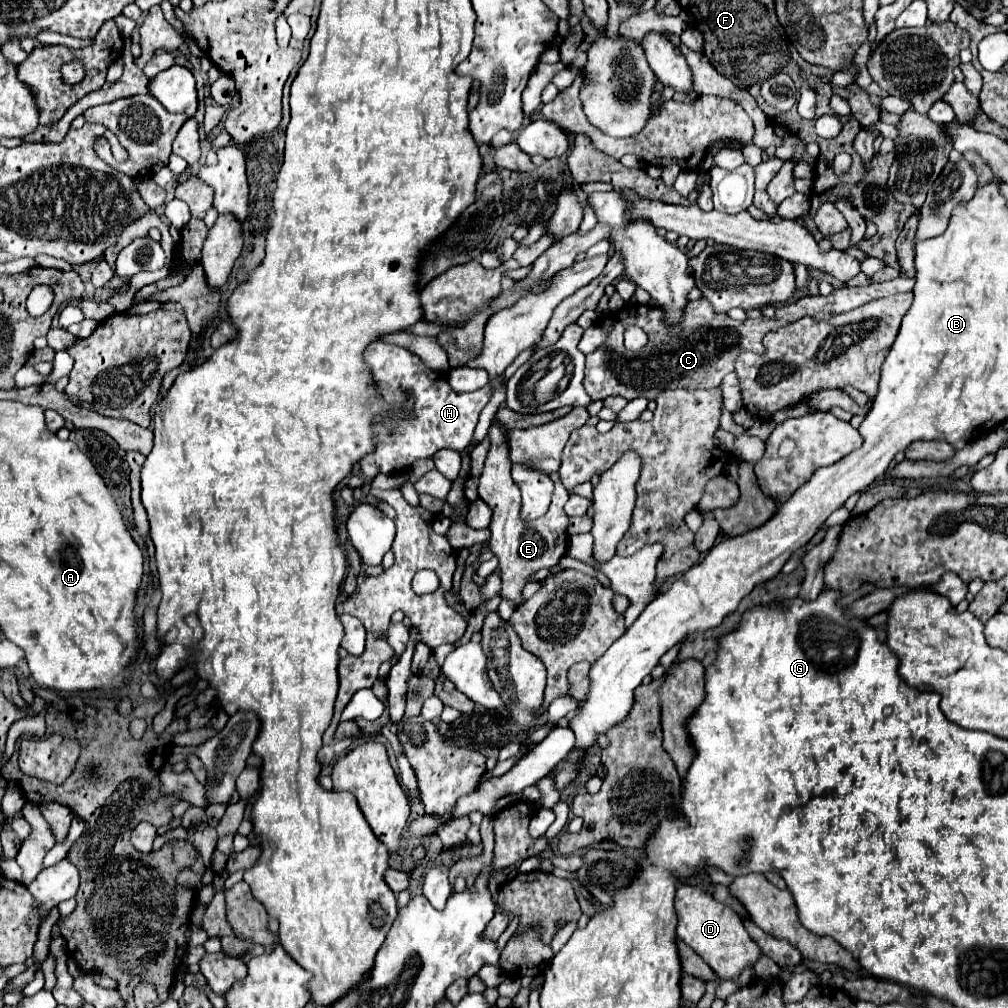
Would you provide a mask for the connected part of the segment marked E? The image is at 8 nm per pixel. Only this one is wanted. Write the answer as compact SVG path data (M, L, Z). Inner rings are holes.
M496 423L490 427L488 435L490 435L492 445L490 445L490 451L486 457L484 473L478 483L478 495L486 505L490 505L490 511L492 511L492 521L488 525L488 529L490 529L488 547L500 561L498 569L500 569L502 589L498 595L502 599L512 601L518 607L524 603L522 589L530 581L530 577L534 573L538 573L540 569L556 567L568 551L568 533L566 533L568 515L564 521L564 503L568 501L570 493L564 489L564 485L560 481L556 481L556 489L553 491L547 513L532 521L520 521L520 489L516 487L516 483L510 477L512 463L508 459L508 443L504 441L502 433L504 433L504 429L500 429ZM564 533L566 533L566 539L564 539Z

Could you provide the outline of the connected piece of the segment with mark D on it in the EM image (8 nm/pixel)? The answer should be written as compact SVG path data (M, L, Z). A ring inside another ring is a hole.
M680 885L676 891L676 913L678 913L678 939L692 947L720 979L736 979L746 967L754 967L760 959L760 947L750 939L744 929L742 917L728 905L718 903L712 895L700 887Z

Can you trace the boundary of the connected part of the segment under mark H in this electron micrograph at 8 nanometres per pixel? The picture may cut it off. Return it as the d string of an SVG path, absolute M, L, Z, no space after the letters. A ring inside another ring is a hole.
M384 341L372 343L366 349L364 359L372 367L376 385L380 385L380 391L384 393L386 401L390 401L396 407L406 397L406 389L412 391L412 397L416 401L416 417L408 417L408 421L398 421L398 427L394 431L390 431L388 427L376 429L378 447L374 453L360 461L360 471L364 477L376 477L378 473L396 473L408 469L408 465L412 465L416 459L432 457L440 449L462 451L470 445L480 411L492 397L490 383L472 393L456 393L450 389L446 375L426 367L420 361L420 357L412 355L410 351Z

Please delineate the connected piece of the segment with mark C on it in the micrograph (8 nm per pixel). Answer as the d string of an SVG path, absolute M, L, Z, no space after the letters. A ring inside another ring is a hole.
M898 277L894 281L884 281L884 283L870 283L866 287L838 287L834 289L832 295L828 297L822 297L822 295L816 295L816 297L802 297L794 303L786 303L782 307L776 309L776 315L772 319L768 317L760 317L760 319L746 319L746 321L734 321L730 319L728 315L720 315L712 309L712 305L708 305L706 299L698 299L698 301L690 301L686 311L684 311L684 319L674 325L674 327L668 327L664 321L662 321L662 311L654 305L638 305L638 303L626 303L622 309L618 311L612 311L610 315L598 319L596 325L600 325L606 333L608 333L608 339L604 341L604 345L600 345L600 349L596 349L594 353L586 355L586 377L584 377L584 389L586 393L590 395L592 401L598 401L598 399L606 399L610 395L620 395L628 401L644 395L646 399L656 399L664 389L688 389L688 391L696 391L696 389L712 389L712 387L718 387L722 377L728 375L730 371L734 371L734 361L736 357L742 353L742 351L764 351L762 347L762 337L770 331L776 331L788 323L794 323L802 317L814 317L814 319L828 319L830 315L834 313L846 313L850 309L856 309L860 305L866 305L868 301L874 301L874 299L880 299L880 297L888 297L888 295L896 295L896 293L902 293L902 291L912 291L914 289L914 277ZM628 325L638 325L646 331L648 335L648 345L636 355L636 353L628 353L622 345L622 333Z

